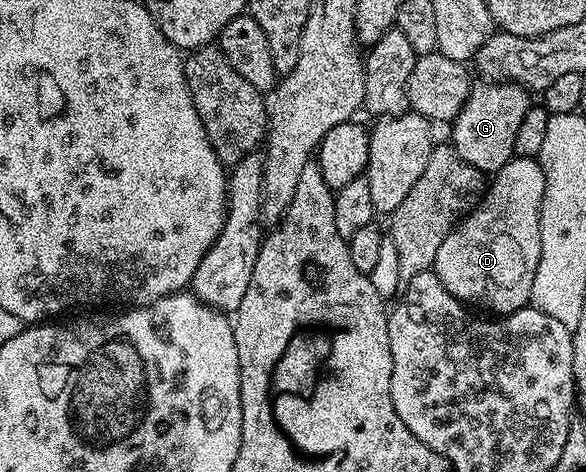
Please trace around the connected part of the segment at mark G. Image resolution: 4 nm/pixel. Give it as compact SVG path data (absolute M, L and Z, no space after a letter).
M477 83L462 110L450 124L450 146L458 154L458 158L462 158L462 162L470 162L470 166L485 174L502 170L502 166L506 166L506 162L510 162L516 155L514 134L518 134L518 126L522 118L526 118L526 110L533 107L534 100L531 98L533 99L529 89L522 88L519 84Z

